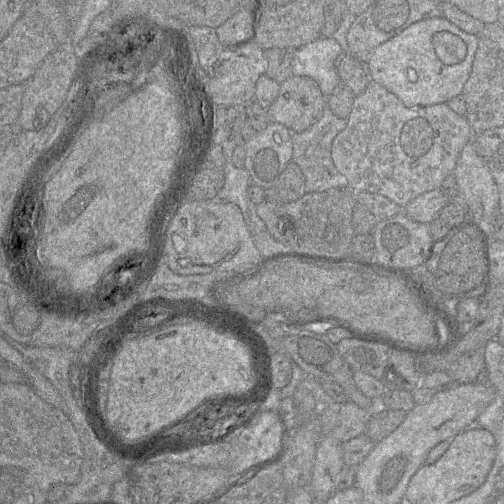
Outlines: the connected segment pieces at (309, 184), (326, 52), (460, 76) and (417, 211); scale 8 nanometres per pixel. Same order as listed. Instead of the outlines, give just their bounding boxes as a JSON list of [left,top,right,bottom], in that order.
[[292,103,348,193],[292,37,342,98],[367,17,478,108],[402,189,450,224]]

